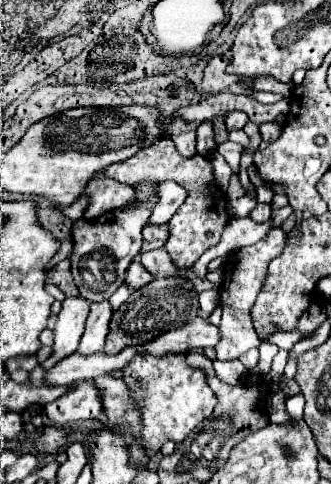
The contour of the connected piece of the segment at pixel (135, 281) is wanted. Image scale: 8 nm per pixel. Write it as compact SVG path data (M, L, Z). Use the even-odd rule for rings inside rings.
M133 261L131 265L129 265L129 269L127 269L127 277L125 277L125 285L129 287L129 289L141 289L143 285L147 285L147 283L151 283L153 281L153 275L149 275L147 271L145 271L145 267L141 267L139 265L139 261Z

